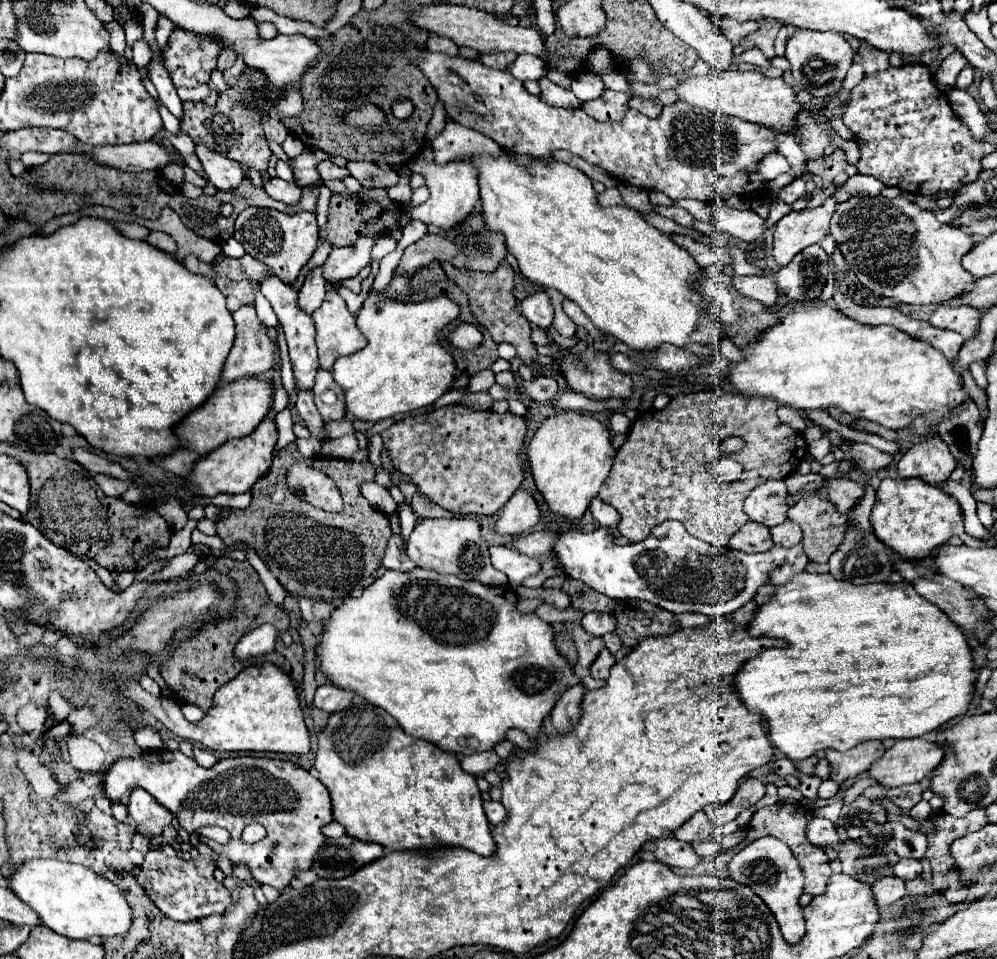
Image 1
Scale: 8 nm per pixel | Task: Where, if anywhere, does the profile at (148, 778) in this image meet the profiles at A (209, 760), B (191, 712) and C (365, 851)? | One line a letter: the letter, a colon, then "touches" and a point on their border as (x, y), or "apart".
A: touches (202, 765)
B: apart
C: touches (315, 854)

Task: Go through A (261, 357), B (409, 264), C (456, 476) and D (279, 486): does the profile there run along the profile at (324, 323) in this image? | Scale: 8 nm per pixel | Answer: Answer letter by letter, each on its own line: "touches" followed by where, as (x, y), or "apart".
A: apart
B: apart
C: apart
D: apart

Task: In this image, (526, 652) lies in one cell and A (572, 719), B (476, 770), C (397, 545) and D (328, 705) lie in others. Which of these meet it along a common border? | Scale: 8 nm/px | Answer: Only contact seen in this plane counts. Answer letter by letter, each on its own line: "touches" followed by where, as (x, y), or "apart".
A: touches (562, 695)
B: touches (477, 752)
C: touches (401, 571)
D: touches (344, 688)

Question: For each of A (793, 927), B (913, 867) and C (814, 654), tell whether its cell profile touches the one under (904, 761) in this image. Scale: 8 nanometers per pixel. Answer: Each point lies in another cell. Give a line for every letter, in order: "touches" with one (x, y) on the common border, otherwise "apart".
A: apart
B: apart
C: touches (912, 737)

